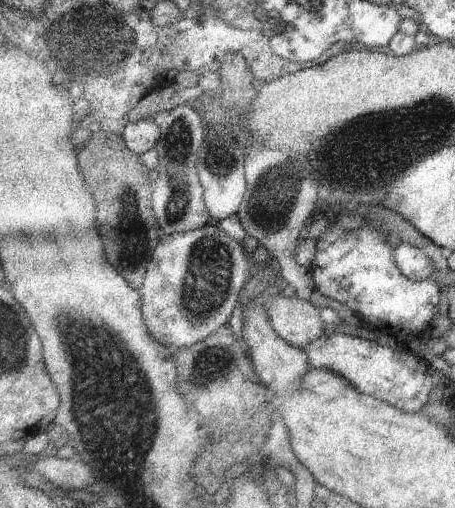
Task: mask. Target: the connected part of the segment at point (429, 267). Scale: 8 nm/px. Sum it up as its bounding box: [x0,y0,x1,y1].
[393,243,435,281]

